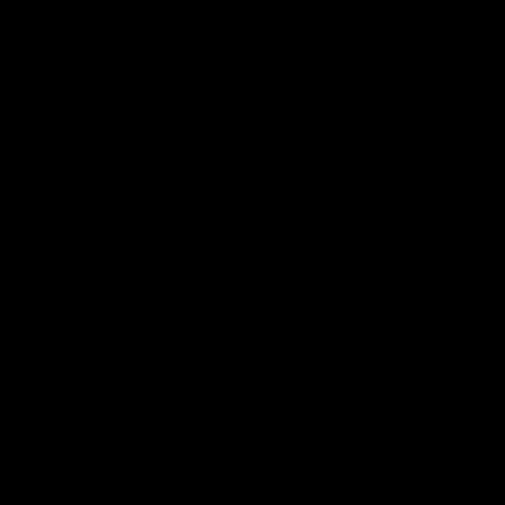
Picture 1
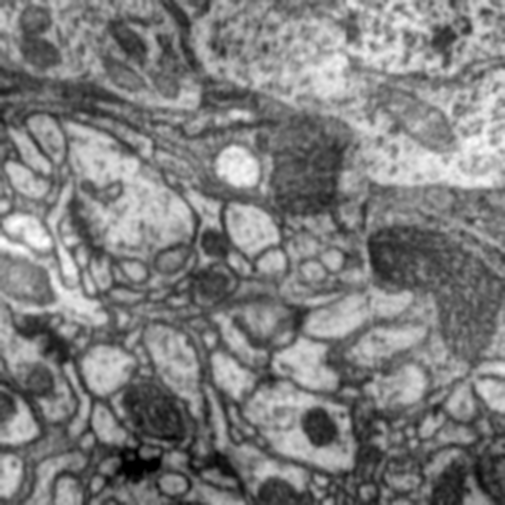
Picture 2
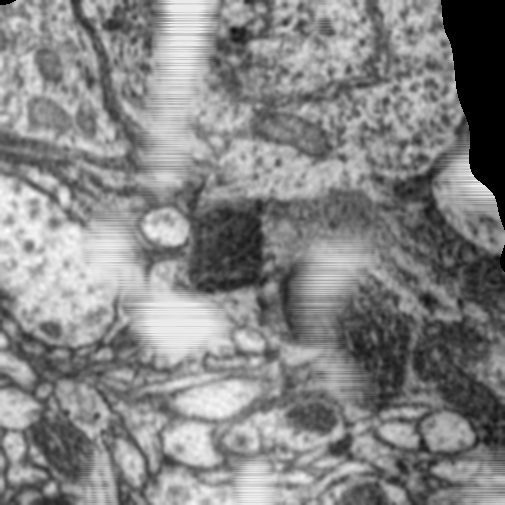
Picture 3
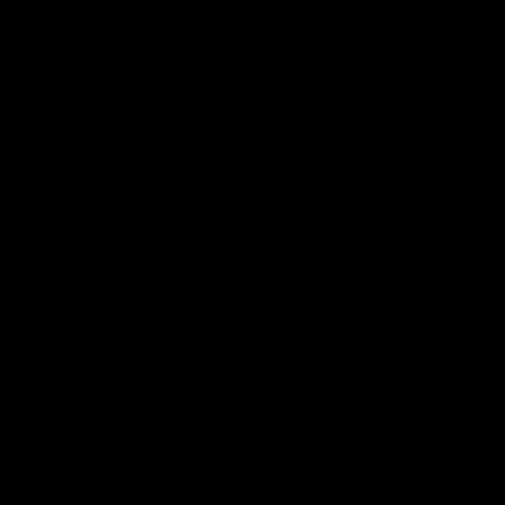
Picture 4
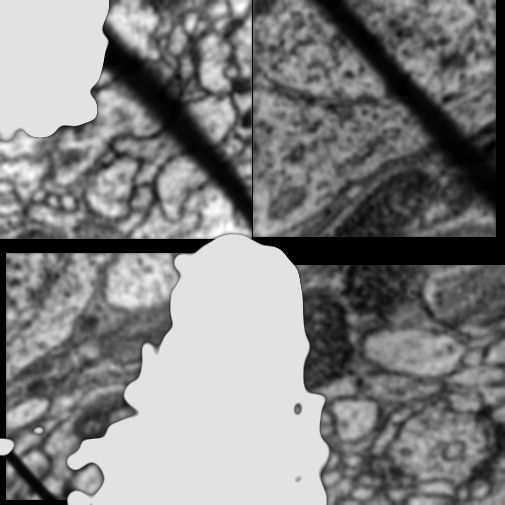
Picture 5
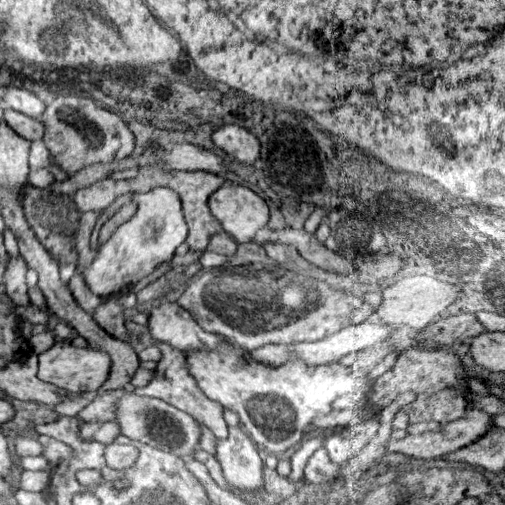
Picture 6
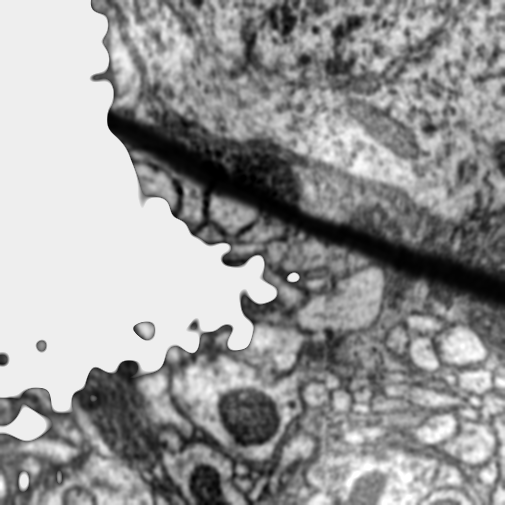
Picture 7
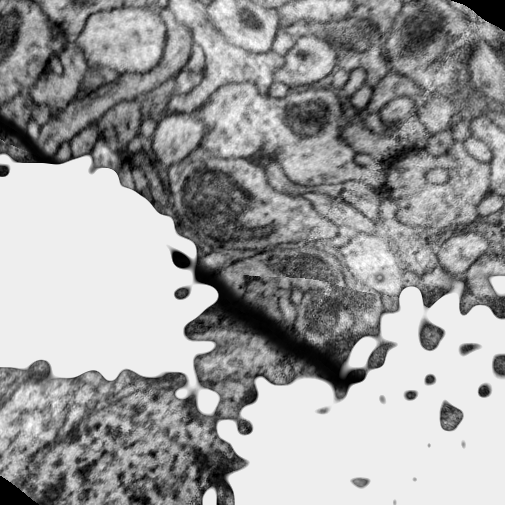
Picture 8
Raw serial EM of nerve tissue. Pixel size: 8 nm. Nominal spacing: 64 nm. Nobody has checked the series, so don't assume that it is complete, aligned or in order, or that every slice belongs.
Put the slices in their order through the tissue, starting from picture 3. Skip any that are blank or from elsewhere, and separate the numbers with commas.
3, 2, 7, 6, 8, 5

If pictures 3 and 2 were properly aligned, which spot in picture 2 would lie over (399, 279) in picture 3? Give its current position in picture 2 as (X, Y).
(495, 241)

